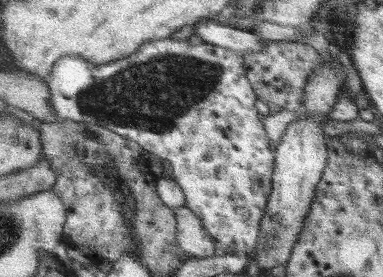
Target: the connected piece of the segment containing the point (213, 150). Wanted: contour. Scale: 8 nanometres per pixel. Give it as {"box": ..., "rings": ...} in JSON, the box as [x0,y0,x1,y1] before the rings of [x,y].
{"box":[48,38,274,253],"rings":[[[165,38],[145,42],[136,53],[121,58],[118,62],[110,62],[110,64],[92,64],[92,62],[86,62],[84,58],[78,58],[78,56],[62,57],[56,64],[48,79],[50,88],[53,90],[53,105],[58,120],[70,119],[77,123],[102,126],[103,129],[113,130],[116,134],[129,138],[134,142],[139,142],[139,145],[143,146],[148,152],[168,160],[172,165],[173,180],[180,186],[185,195],[186,207],[201,220],[208,235],[216,239],[218,243],[229,246],[232,252],[250,253],[255,250],[257,238],[261,232],[261,218],[265,216],[265,210],[269,205],[268,194],[270,194],[270,190],[273,190],[274,152],[270,150],[270,139],[264,126],[262,126],[262,120],[258,118],[256,108],[254,108],[256,96],[254,96],[254,92],[250,88],[251,82],[246,80],[246,68],[242,66],[244,62],[242,62],[240,53],[210,43],[196,45],[196,52],[194,52],[194,46],[188,46],[187,40]]]}

